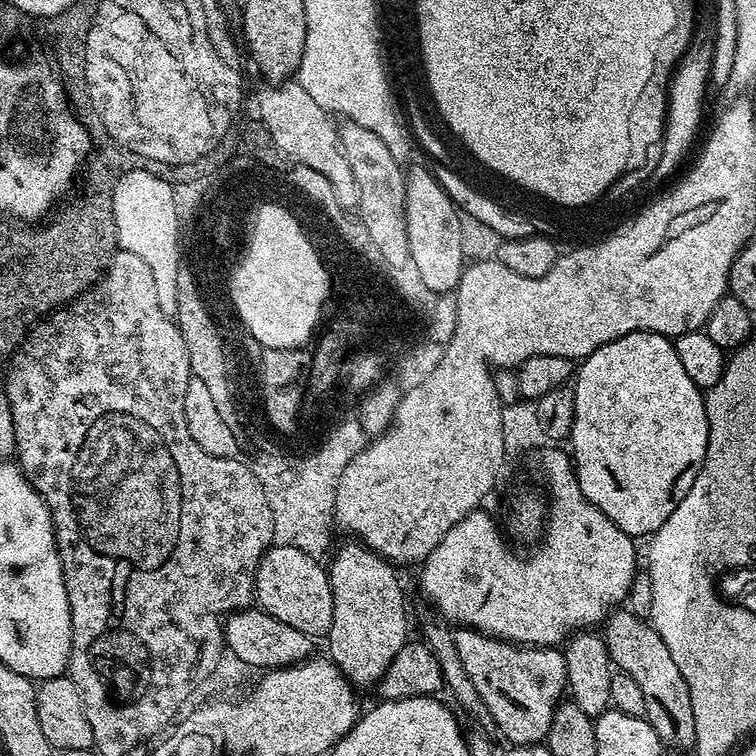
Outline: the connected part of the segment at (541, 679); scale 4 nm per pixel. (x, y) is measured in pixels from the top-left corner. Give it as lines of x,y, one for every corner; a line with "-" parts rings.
457,627
454,644
462,658
467,677
484,703
486,716
509,741
509,745
538,744
547,737
554,710
565,695
568,671
563,651
555,648
529,648
495,640
472,628

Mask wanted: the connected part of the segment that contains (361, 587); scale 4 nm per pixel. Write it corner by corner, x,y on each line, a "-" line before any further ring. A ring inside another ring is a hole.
344,544
332,556
332,564
327,565
328,581
334,598
334,618
330,630
326,633
328,640
327,659
338,666
340,673
357,689
363,690
367,684
379,685
386,674
394,654
409,643
408,608
404,605
404,588
396,577
397,569
387,560
377,556
370,549
356,544

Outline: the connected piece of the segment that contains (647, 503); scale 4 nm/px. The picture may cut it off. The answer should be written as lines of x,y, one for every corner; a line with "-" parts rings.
631,332
585,356
575,369
572,393
574,394
574,426
570,437
570,445
572,444
570,455
576,466
576,477
582,494
586,494
588,501
598,506
598,510
602,510
602,514
606,514
606,518
610,518
610,522
614,522
614,526
621,528
626,535
633,538
651,537
652,533
658,530
658,526
662,526
662,522
666,522
666,518
670,518
670,514
678,510
678,502
682,502
682,498
690,494
690,486
694,486
698,478
698,470
702,470
702,462
706,458
708,449
705,393
698,386
694,386
694,382
690,382
690,377
686,375
686,369
682,367
682,361
678,358
675,343
669,337
657,332

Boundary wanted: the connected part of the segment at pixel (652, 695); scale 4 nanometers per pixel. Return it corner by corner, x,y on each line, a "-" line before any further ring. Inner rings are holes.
614,610
602,625
602,635
613,665
619,671
630,674
634,682
638,682
638,687
646,698
646,718
650,726
654,726
654,734
658,734
658,738
665,745
695,749
696,731
694,706
690,702
690,686
686,686
682,670
678,670
670,650
653,630
651,623
647,619
636,617
630,611

